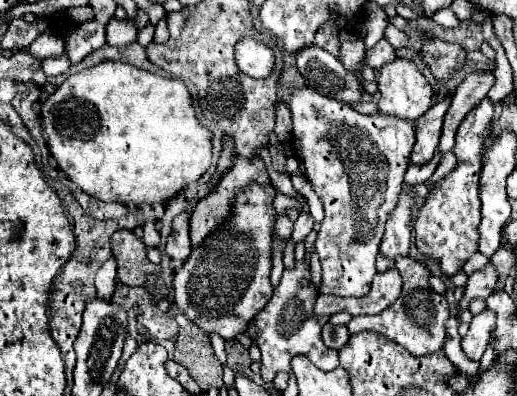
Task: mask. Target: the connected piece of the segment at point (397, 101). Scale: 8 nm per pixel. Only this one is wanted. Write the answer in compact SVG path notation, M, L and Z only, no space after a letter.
M396 58L394 62L384 64L380 70L366 68L364 78L374 80L378 84L378 108L382 114L396 116L402 120L416 120L432 106L432 86L428 84L422 70L408 58Z

